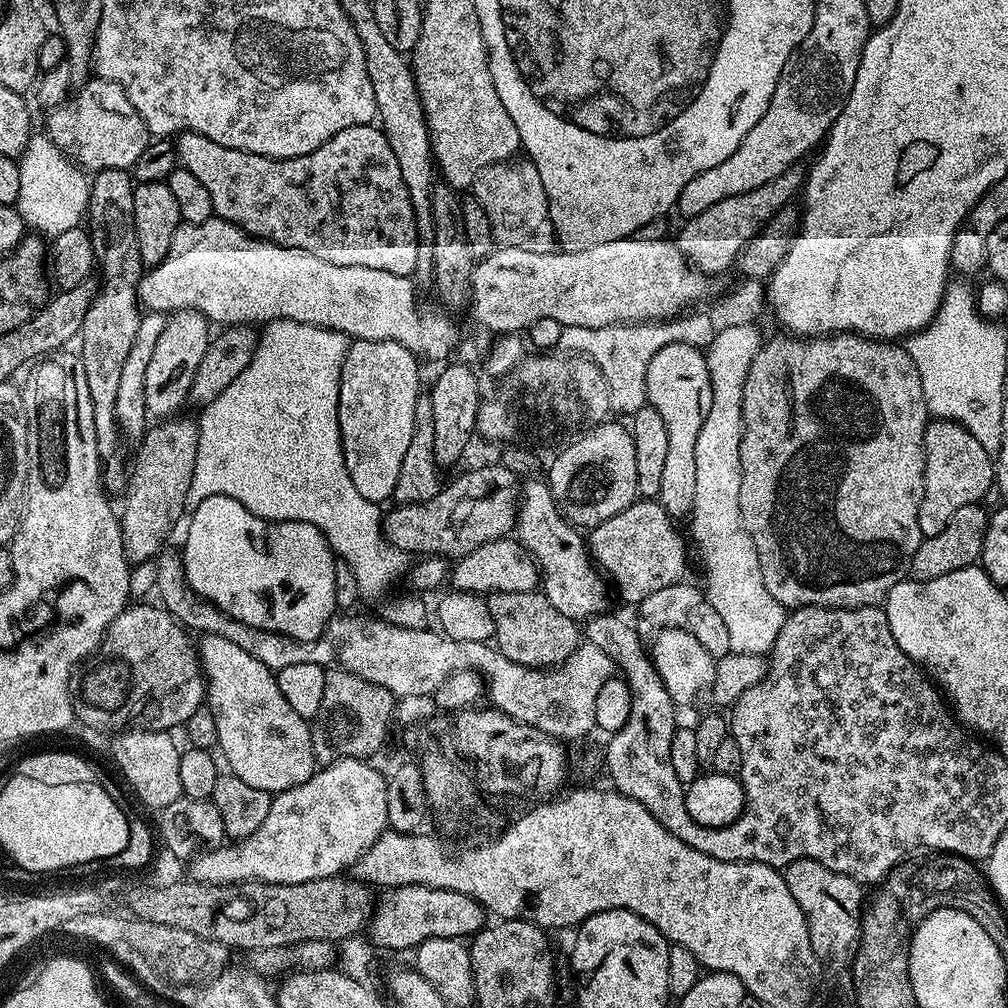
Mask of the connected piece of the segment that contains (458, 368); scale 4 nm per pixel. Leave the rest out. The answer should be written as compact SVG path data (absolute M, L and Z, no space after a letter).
M448 362L436 376L430 395L432 398L432 417L434 418L434 458L441 469L448 470L464 456L472 436L477 435L476 423L482 403L480 396L480 380L472 368L464 364Z

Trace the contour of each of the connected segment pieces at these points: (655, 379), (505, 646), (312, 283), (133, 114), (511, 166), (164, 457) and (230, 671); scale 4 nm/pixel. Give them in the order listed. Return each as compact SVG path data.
M671 344L658 350L646 370L644 394L651 408L662 414L668 436L666 466L662 473L662 490L658 503L673 518L687 517L694 506L694 489L697 484L695 450L698 434L711 410L710 370L707 368L705 353L689 344Z
M543 591L493 592L487 597L490 614L494 618L495 647L510 662L527 668L554 668L566 662L582 643L582 632L577 621L566 618L562 610L552 606Z
M213 218L201 224L185 224L182 222L176 227L174 238L170 238L170 250L166 250L166 258L162 258L160 264L151 265L147 269L146 275L140 279L140 303L149 312L162 312L165 314L171 314L183 308L198 310L213 325L220 324L216 326L235 326L238 324L263 326L270 323L271 320L293 320L303 324L313 324L319 328L332 328L352 340L393 340L402 346L406 346L406 350L413 352L421 361L447 361L451 357L448 355L455 350L456 343L460 340L460 332L456 329L455 322L447 316L447 314L449 315L447 311L444 311L444 313L439 312L436 308L420 308L419 302L416 301L415 286L417 287L409 277L395 276L390 274L390 270L374 270L370 266L334 266L330 262L322 262L322 258L318 258L314 254L306 254L306 250L284 248L281 244L272 243L271 240L262 240L255 236L249 236L236 224L232 224L228 220Z
M89 78L71 99L51 109L47 116L46 134L52 139L54 146L58 146L61 151L71 157L81 169L92 174L111 168L130 170L134 166L134 162L138 162L138 154L142 154L142 150L146 150L146 146L150 142L148 127L142 122L138 110L134 110L130 98L126 98L126 90L122 90L122 86L118 86L118 82Z
M516 158L482 170L470 192L482 206L482 210L486 210L486 218L490 218L490 226L499 247L531 252L550 252L557 247L546 190L531 160Z
M168 418L147 429L138 441L140 449L136 452L136 465L132 468L132 476L127 477L124 496L124 509L119 509L118 519L122 530L122 542L126 558L133 564L144 564L147 560L155 561L159 557L168 535L176 528L176 523L183 521L188 507L188 491L194 478L194 458L198 458L198 438L200 425L195 419L180 420Z
M201 635L198 640L198 655L200 657L200 667L204 670L204 679L206 681L206 707L214 714L214 722L218 725L218 748L224 751L223 763L229 764L231 775L242 778L242 782L246 782L250 786L254 786L257 790L266 790L273 794L277 792L285 792L294 786L302 786L302 782L306 782L318 770L316 763L316 755L312 749L312 729L309 721L301 718L300 715L286 703L286 697L282 695L282 690L278 690L278 682L276 681L276 673L268 668L262 662L258 662L258 658L254 658L254 654L246 654L246 650L242 650L242 646L236 646L234 642L222 638L221 636Z

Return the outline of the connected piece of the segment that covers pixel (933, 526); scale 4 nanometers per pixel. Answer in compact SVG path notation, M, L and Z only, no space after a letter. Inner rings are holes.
M929 419L924 435L924 501L918 510L918 526L922 534L942 534L950 518L962 506L980 504L988 491L993 491L996 470L993 453L988 452L957 420Z

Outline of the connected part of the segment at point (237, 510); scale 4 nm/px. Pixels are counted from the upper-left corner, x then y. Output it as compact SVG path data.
M208 496L206 502L202 502L198 506L198 510L190 513L186 520L187 524L188 533L184 536L184 548L182 547L184 577L188 580L192 591L201 600L208 601L209 604L213 604L215 608L220 609L226 615L234 617L238 622L261 628L267 632L277 632L295 640L316 640L324 634L324 629L328 627L328 621L333 619L334 613L337 611L336 595L334 594L334 574L336 573L338 560L333 553L332 547L326 542L322 530L318 530L318 526L310 526L310 522L263 520L254 514L250 514L250 510L246 510L246 506L242 506L242 502L234 502L234 498L226 498L225 496Z

